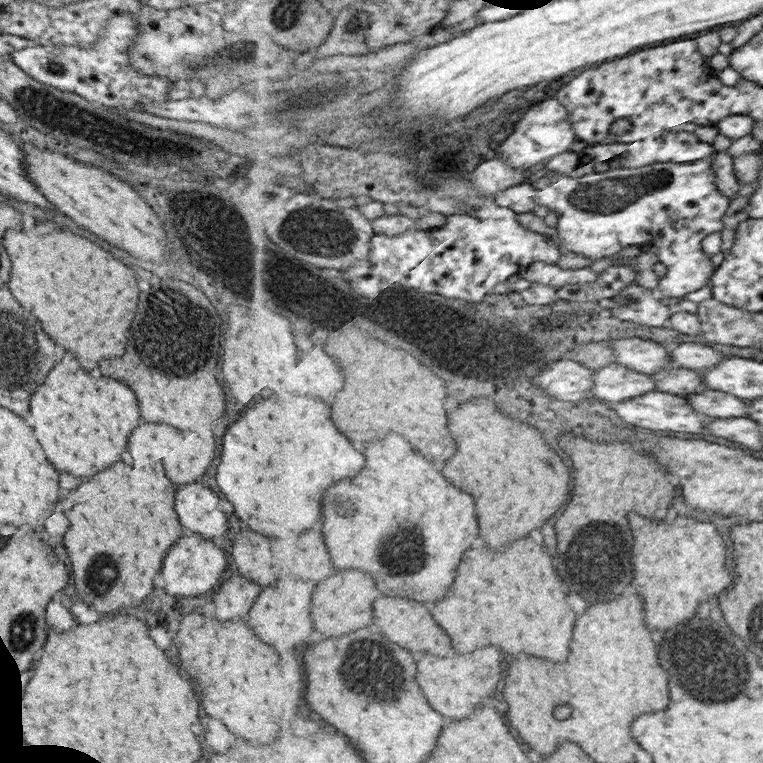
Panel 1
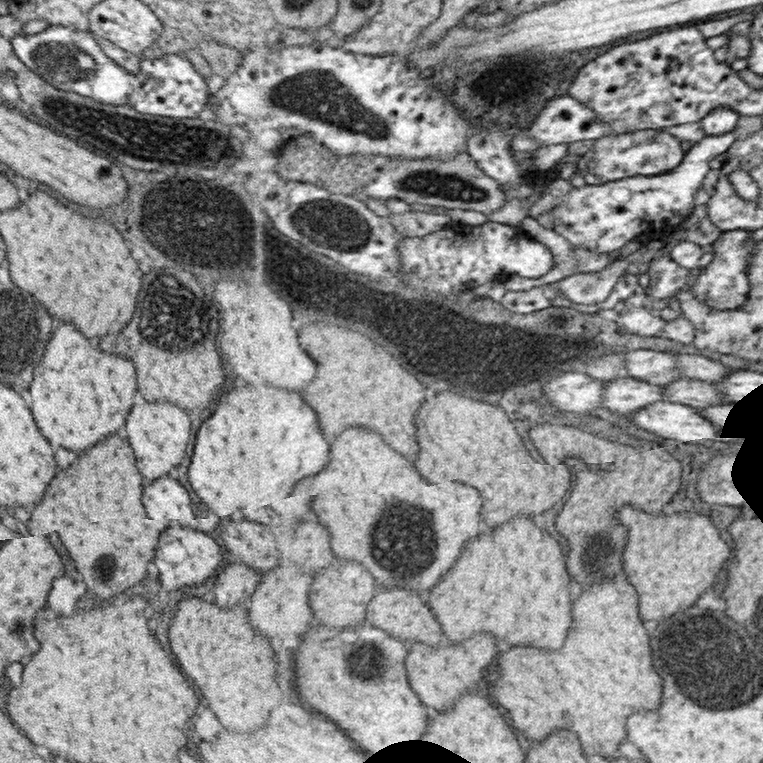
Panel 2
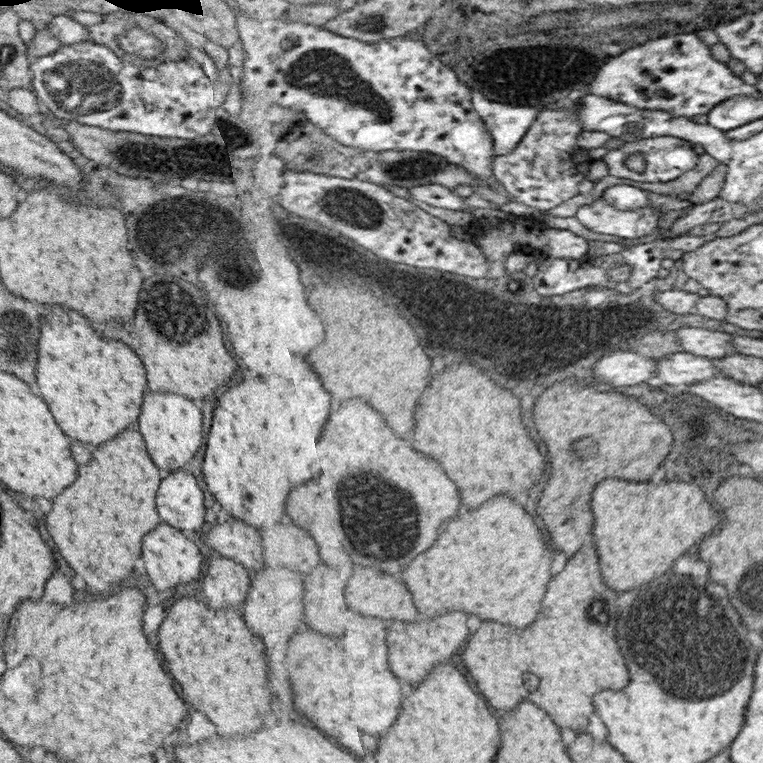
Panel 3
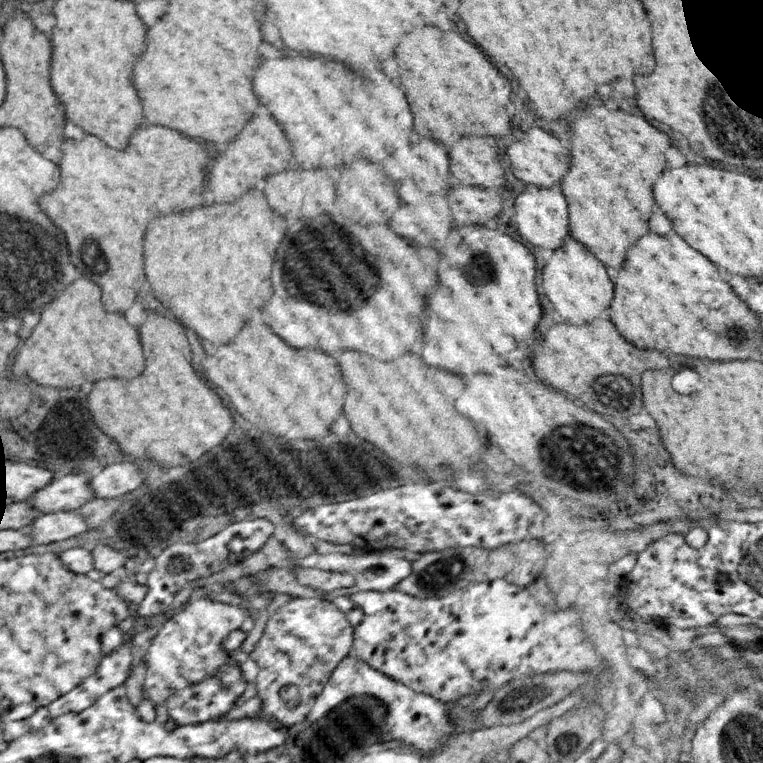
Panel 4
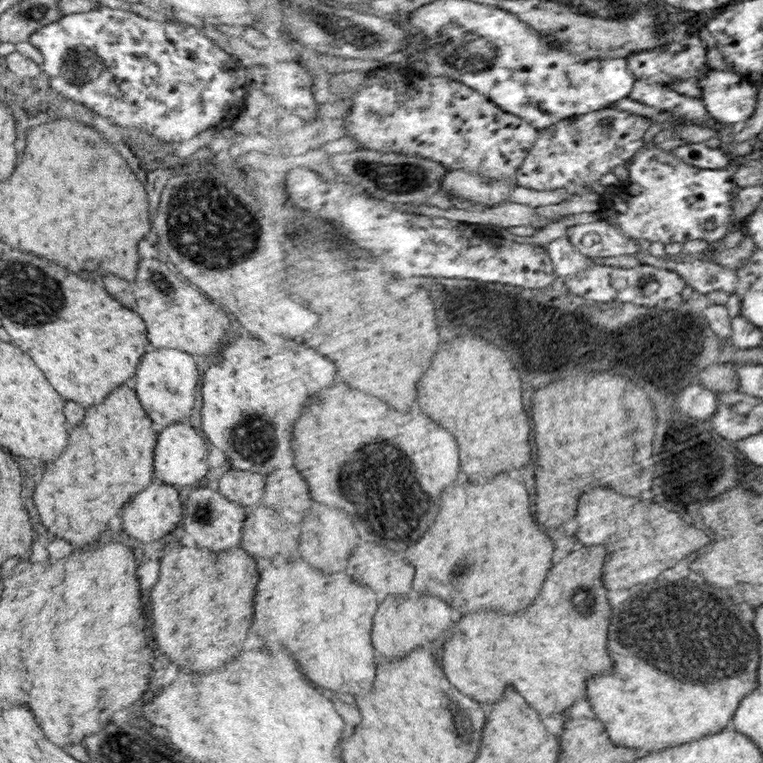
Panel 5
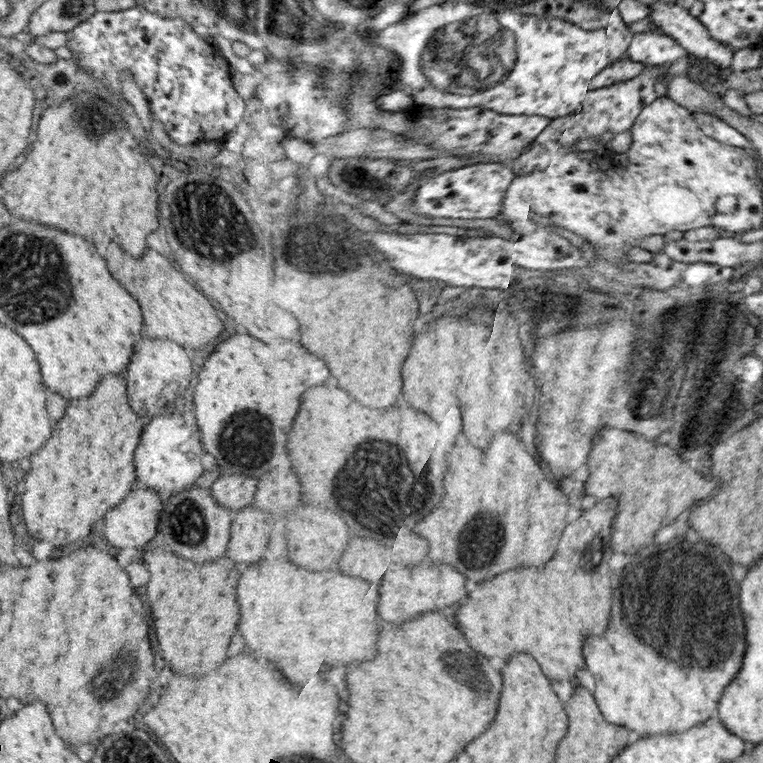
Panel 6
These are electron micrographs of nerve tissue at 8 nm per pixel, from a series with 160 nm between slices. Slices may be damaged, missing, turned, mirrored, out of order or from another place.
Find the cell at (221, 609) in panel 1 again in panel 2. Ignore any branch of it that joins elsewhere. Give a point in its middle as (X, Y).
(237, 582)

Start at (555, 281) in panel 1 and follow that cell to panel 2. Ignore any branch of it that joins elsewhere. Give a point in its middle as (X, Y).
(583, 289)

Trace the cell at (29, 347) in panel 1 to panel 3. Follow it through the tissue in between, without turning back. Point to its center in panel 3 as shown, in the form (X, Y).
(14, 324)

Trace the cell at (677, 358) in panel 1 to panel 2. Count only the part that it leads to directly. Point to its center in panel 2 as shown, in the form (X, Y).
(693, 367)

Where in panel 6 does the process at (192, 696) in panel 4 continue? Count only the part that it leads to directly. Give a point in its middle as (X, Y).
(711, 125)

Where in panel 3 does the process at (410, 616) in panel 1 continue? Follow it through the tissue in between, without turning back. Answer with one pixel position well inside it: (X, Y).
(376, 594)

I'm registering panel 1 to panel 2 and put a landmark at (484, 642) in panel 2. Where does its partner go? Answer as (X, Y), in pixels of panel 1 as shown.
(484, 636)

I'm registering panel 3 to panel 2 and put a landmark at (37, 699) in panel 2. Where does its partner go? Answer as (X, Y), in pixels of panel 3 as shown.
(21, 714)

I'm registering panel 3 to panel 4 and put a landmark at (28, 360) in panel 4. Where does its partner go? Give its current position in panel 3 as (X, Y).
(701, 511)

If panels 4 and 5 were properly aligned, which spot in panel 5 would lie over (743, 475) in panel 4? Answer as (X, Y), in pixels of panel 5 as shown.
(78, 161)

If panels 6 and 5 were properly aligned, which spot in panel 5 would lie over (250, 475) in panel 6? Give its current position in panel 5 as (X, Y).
(255, 459)

